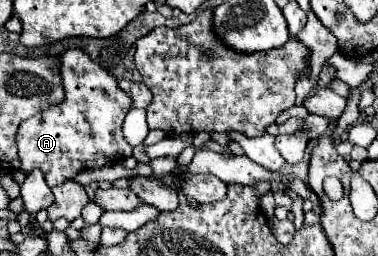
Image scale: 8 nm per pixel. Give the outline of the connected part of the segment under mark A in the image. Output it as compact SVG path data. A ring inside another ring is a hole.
M71 48L61 54L59 62L65 102L61 106L51 106L51 110L45 110L43 114L27 118L17 132L21 172L29 174L39 168L51 188L83 170L101 168L129 158L133 150L121 132L131 98L117 86L117 80L87 58L87 54L79 48Z

